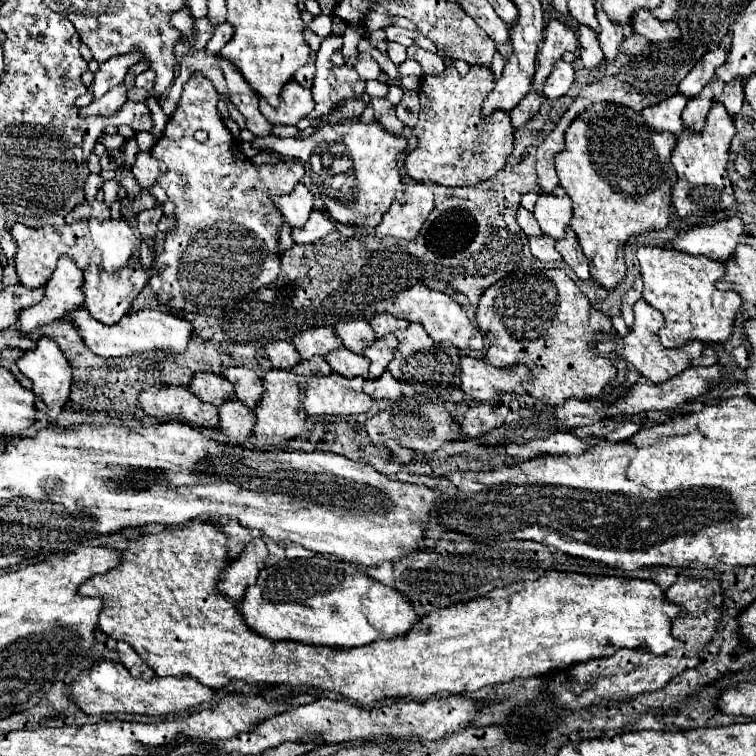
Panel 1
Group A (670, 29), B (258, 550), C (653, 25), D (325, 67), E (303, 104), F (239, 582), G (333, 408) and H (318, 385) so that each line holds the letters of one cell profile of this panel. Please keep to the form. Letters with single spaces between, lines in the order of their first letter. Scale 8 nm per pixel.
A C
B F
D
E
G H

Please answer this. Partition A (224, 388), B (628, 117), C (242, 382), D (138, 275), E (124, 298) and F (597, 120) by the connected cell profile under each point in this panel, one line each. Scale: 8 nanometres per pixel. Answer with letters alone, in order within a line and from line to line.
A
B F
C
D E

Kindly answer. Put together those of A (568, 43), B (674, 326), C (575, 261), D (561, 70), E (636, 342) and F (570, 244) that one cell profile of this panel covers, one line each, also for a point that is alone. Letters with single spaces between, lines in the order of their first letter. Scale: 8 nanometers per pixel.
A
B
C F
D
E

